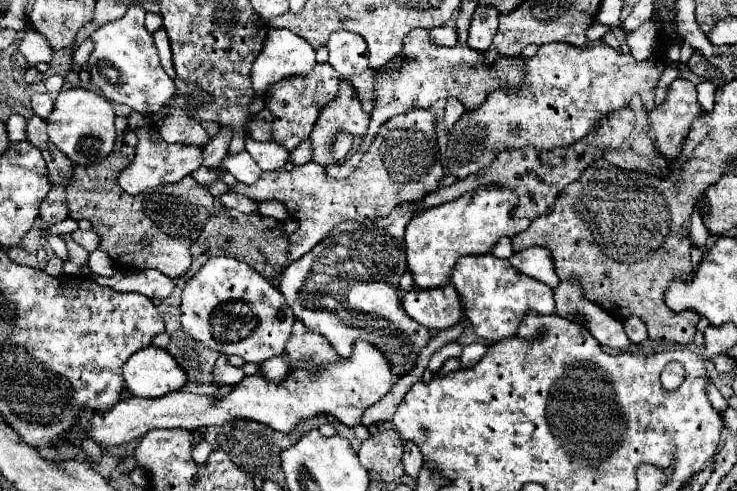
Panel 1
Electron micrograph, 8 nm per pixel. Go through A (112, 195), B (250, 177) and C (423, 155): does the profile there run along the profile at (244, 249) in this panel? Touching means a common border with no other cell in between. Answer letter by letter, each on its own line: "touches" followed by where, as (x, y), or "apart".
A: touches (203, 229)
B: apart
C: touches (287, 251)

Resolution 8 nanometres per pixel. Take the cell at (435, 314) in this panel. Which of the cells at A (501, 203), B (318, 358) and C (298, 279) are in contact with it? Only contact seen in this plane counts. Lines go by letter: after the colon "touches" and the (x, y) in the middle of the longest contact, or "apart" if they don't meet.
A: touches (433, 287)
B: apart
C: touches (421, 324)

